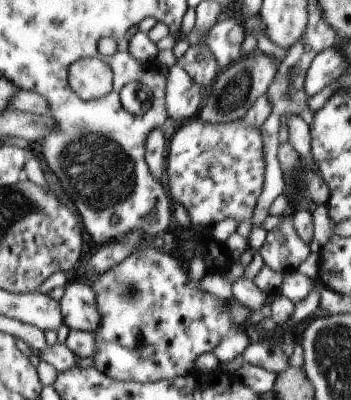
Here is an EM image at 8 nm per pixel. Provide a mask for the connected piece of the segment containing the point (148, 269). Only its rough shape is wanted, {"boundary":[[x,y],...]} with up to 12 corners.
{"boundary":[[151,244],[89,279],[94,368],[141,384],[239,327]]}

